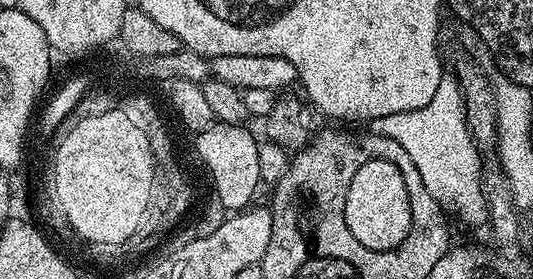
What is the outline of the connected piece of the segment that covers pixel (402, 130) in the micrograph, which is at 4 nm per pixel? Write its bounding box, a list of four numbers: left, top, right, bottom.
[372,75,487,224]

